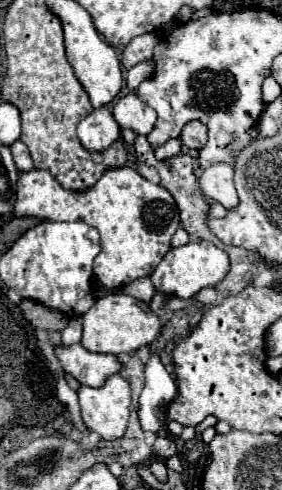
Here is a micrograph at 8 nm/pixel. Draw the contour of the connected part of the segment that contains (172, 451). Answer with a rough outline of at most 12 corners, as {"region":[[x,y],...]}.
{"region":[[158,437],[154,453],[164,459],[176,455],[176,445],[168,437]]}

